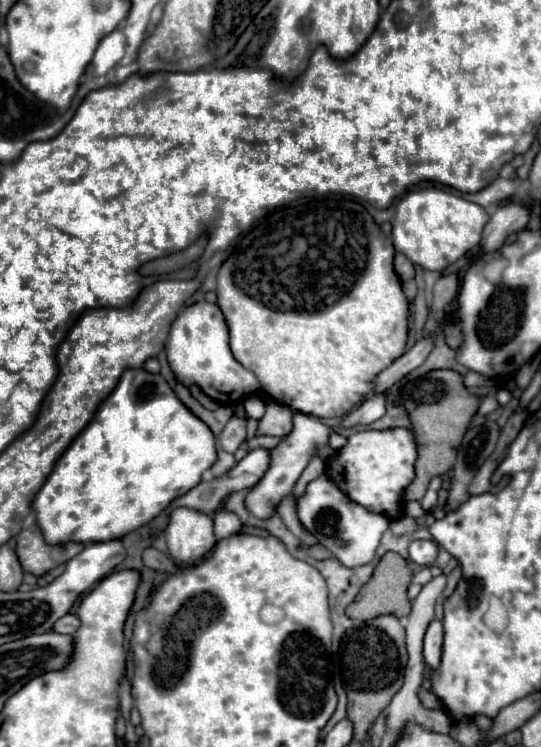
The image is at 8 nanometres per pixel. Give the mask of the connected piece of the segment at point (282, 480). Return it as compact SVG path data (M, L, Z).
M297 412L297 414L293 416L293 432L291 432L287 438L283 438L283 440L271 450L271 460L269 460L269 468L267 468L265 476L263 476L263 478L249 490L249 494L245 496L245 508L247 508L247 512L253 514L253 516L257 516L257 518L269 518L269 516L275 512L275 508L281 504L281 500L283 500L285 496L289 496L289 492L291 492L293 486L295 486L295 480L297 480L297 478L301 476L301 472L305 470L305 466L307 466L307 462L309 462L309 458L313 456L315 450L321 452L321 458L323 458L323 460L327 460L327 458L331 458L331 456L335 454L335 450L331 450L331 448L329 448L329 442L327 442L331 432L333 432L333 430L331 430L329 426L321 424L317 418Z

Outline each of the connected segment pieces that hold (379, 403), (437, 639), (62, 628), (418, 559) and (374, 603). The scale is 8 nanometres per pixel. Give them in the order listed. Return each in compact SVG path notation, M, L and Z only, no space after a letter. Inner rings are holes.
M385 392L367 398L359 408L355 408L353 412L349 412L349 414L343 418L345 424L355 426L357 420L361 420L361 424L367 426L367 424L379 420L379 418L385 414L385 400L387 400L387 394L385 394Z
M433 620L425 634L425 662L431 668L437 668L441 664L441 652L443 652L443 624L439 620Z
M67 614L67 616L63 616L61 620L55 622L53 630L55 630L55 632L61 632L61 634L75 634L77 628L79 628L79 624L81 624L81 622L77 620L75 614Z
M415 540L409 546L409 556L415 564L431 566L439 554L439 546L435 540Z
M387 552L381 558L379 566L375 568L373 578L361 588L355 602L349 604L347 616L357 618L357 620L371 620L373 616L383 616L383 614L395 614L399 618L407 616L411 612L411 600L407 596L407 588L411 584L411 578L413 578L413 572L411 572L407 560L395 552Z

